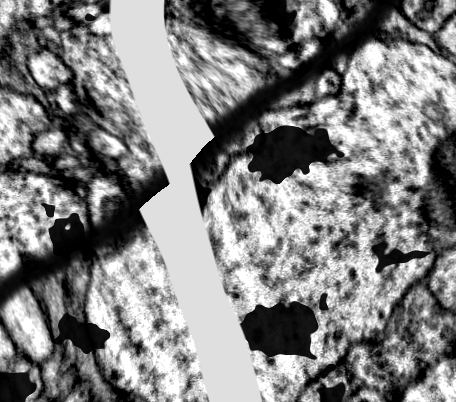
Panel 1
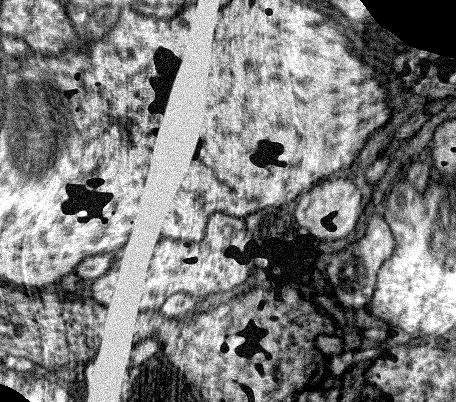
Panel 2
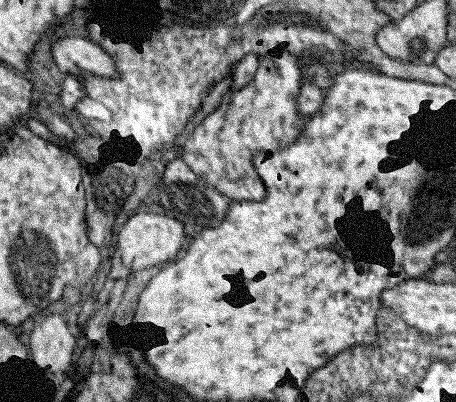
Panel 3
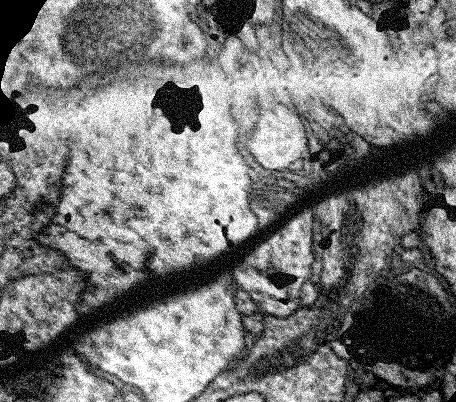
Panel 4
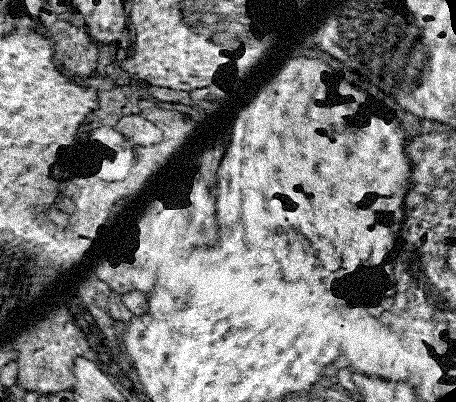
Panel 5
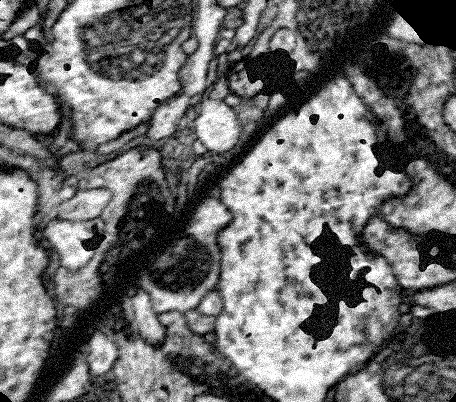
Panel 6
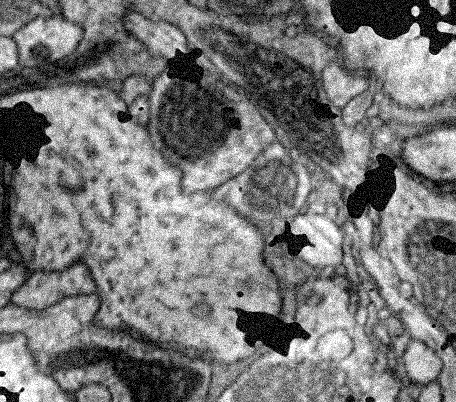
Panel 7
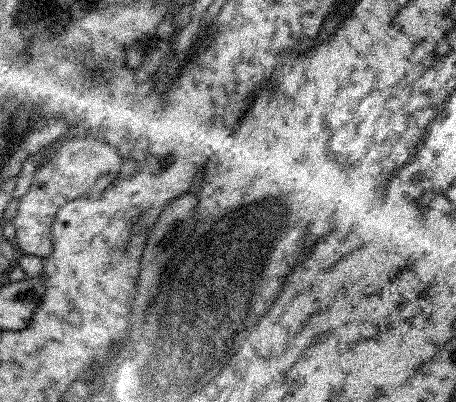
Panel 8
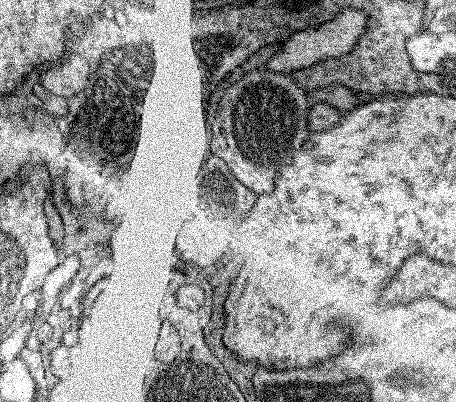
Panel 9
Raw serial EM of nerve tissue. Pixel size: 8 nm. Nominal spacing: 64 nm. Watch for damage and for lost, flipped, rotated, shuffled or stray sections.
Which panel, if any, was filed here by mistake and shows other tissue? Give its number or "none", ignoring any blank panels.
8

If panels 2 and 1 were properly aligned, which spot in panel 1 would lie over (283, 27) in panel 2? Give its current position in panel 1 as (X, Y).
(193, 371)

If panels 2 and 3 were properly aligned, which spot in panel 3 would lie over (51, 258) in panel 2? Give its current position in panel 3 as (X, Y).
(349, 104)

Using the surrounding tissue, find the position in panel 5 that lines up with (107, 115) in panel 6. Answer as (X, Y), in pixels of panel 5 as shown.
(171, 63)

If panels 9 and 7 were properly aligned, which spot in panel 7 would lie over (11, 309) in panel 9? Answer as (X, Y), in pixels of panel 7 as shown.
(425, 296)

